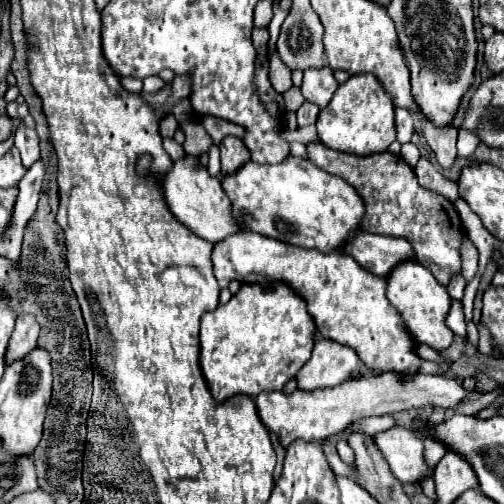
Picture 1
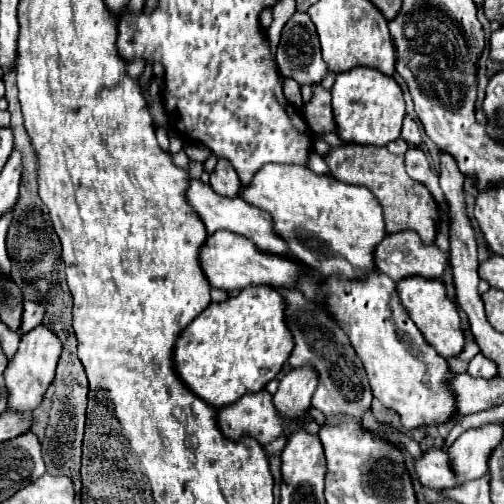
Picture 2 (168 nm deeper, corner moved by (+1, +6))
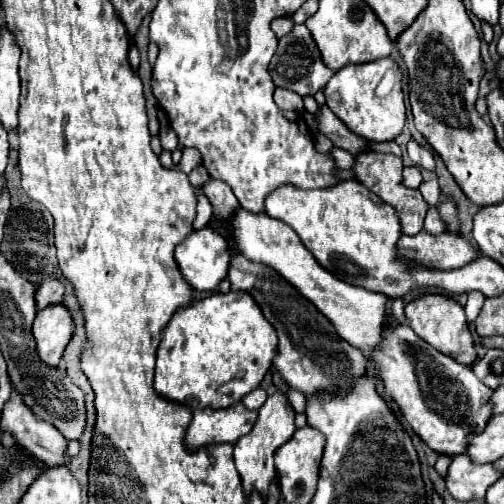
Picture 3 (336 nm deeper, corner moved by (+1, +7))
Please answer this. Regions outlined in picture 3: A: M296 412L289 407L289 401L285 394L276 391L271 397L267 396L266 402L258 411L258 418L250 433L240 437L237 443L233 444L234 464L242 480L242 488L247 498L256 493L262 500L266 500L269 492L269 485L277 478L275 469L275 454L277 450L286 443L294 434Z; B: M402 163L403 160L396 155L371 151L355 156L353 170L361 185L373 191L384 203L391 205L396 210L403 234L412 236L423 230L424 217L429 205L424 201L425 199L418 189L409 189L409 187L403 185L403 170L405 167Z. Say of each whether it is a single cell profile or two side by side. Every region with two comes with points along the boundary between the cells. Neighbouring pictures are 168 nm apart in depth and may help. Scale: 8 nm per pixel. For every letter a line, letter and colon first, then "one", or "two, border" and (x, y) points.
A: one
B: one

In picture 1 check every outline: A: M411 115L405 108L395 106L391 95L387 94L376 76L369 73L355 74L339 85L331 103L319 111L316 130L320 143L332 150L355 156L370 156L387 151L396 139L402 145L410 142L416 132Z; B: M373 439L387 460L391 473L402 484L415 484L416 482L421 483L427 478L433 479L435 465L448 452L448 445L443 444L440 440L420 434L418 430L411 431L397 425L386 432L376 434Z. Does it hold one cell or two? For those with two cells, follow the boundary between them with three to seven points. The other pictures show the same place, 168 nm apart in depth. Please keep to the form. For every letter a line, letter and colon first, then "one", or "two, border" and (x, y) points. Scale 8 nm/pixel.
A: two, border (395, 106), (394, 123), (396, 138)
B: two, border (425, 435), (423, 437), (424, 459), (433, 468)

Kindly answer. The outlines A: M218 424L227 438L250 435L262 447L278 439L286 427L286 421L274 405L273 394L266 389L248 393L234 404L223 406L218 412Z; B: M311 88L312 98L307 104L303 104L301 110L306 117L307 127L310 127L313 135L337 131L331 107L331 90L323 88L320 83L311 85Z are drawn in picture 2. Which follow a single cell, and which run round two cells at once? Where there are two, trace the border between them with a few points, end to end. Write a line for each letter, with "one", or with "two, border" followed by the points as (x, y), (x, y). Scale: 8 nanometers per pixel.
A: one
B: one

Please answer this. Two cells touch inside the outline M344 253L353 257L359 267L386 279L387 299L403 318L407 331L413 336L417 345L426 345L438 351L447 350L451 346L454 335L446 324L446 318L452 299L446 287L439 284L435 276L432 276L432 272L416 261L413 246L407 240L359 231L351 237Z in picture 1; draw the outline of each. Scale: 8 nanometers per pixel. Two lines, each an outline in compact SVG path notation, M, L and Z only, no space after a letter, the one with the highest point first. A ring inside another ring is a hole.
M359 231L351 237L344 253L357 261L359 267L387 279L391 271L402 262L416 261L413 246L403 238Z
M405 261L397 265L386 282L387 299L403 318L407 331L417 345L426 345L438 351L447 350L454 340L454 335L446 324L452 304L446 287L439 284L435 276L432 276L432 272L417 261Z

